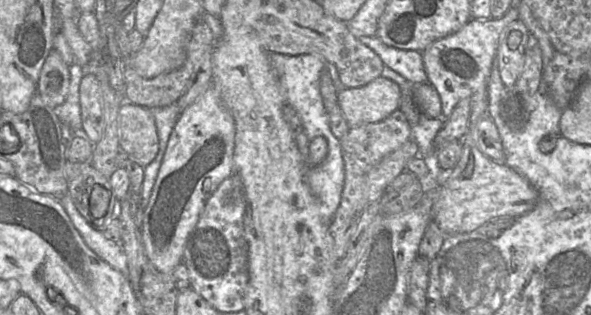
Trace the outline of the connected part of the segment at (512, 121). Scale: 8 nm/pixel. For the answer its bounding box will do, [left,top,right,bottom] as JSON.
[500,34,544,130]

